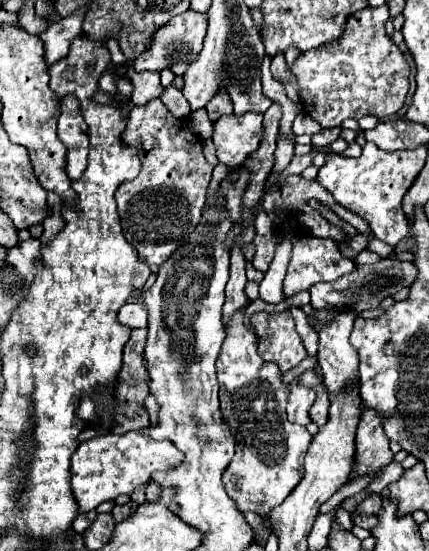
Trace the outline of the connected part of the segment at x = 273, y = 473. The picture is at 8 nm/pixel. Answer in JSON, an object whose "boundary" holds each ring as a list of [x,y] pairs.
{"boundary":[[[244,311],[236,313],[232,321],[226,325],[226,339],[220,349],[216,369],[218,369],[218,381],[220,381],[220,409],[222,417],[228,423],[232,435],[236,435],[236,453],[226,467],[222,475],[222,483],[226,487],[226,493],[238,503],[238,509],[242,513],[258,513],[266,515],[272,511],[272,507],[280,505],[290,491],[300,483],[304,475],[304,455],[308,451],[308,445],[312,441],[310,433],[294,423],[288,423],[286,419],[286,405],[288,405],[288,383],[282,381],[282,373],[276,367],[276,363],[268,363],[260,359],[256,351],[256,335],[242,323]]]}

